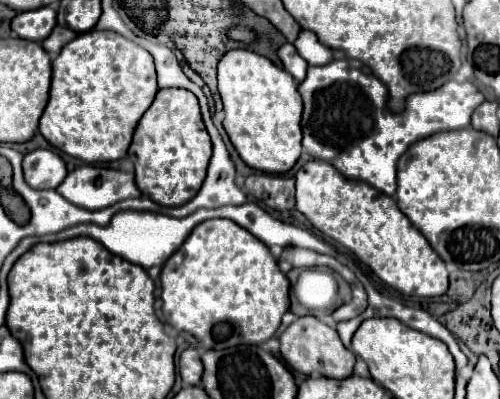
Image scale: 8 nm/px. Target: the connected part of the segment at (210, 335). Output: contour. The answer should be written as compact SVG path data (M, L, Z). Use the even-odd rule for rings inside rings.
M210 219L200 223L180 249L162 267L162 311L166 321L196 349L224 349L230 339L242 335L244 343L264 343L280 327L282 315L290 307L290 281L280 271L270 249L244 227L228 219Z

